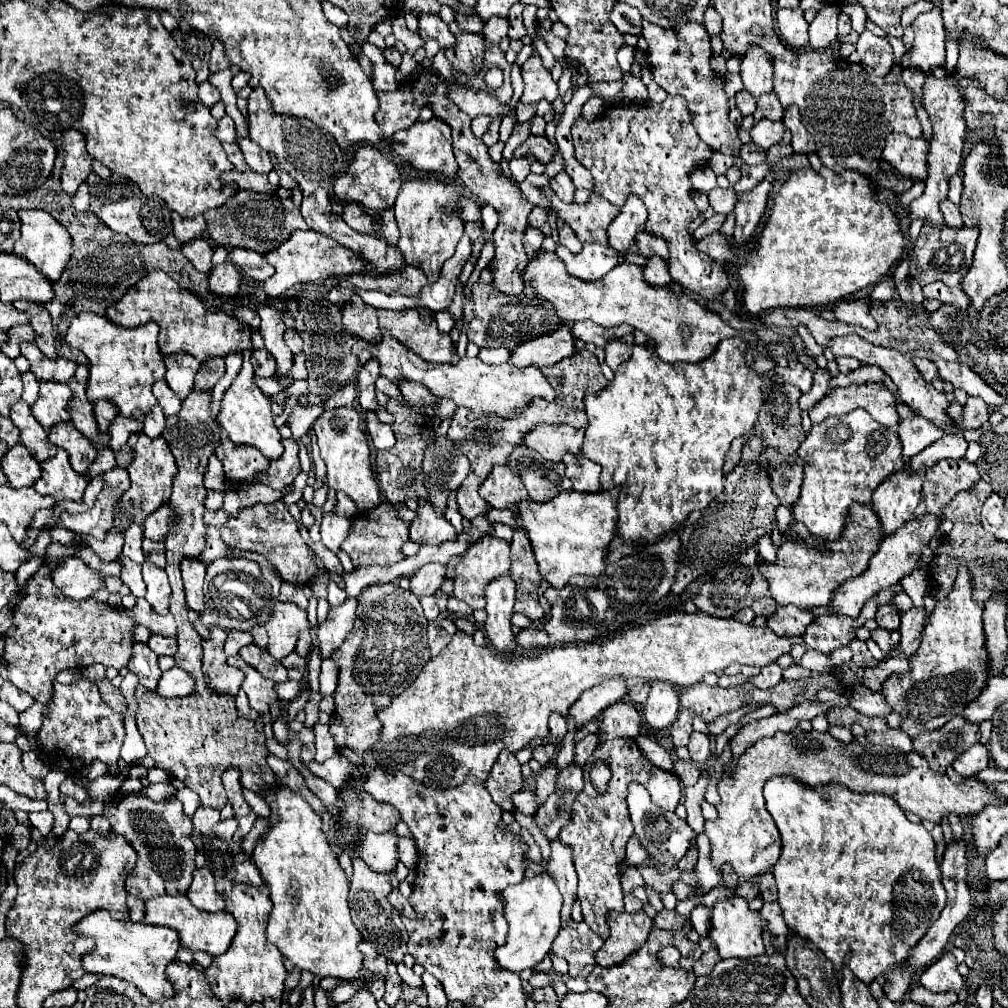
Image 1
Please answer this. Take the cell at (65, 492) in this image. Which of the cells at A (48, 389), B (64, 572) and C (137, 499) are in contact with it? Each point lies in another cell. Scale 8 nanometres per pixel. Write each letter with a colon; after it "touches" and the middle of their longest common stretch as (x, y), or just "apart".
A: apart
B: apart
C: apart

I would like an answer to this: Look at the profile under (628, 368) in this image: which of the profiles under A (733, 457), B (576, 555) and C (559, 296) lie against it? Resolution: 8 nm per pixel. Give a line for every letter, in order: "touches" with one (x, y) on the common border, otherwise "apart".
A: touches (727, 451)
B: touches (616, 504)
C: touches (684, 361)

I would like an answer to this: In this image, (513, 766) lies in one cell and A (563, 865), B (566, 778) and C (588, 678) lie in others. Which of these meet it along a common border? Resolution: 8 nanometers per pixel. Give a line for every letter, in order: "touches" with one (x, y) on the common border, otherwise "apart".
A: apart
B: apart
C: touches (495, 761)

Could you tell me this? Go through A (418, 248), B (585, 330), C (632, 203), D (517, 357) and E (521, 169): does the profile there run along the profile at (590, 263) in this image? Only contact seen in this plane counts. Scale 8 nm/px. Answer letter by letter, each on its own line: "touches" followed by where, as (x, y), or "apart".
A: apart
B: apart
C: touches (615, 249)
D: apart
E: apart

